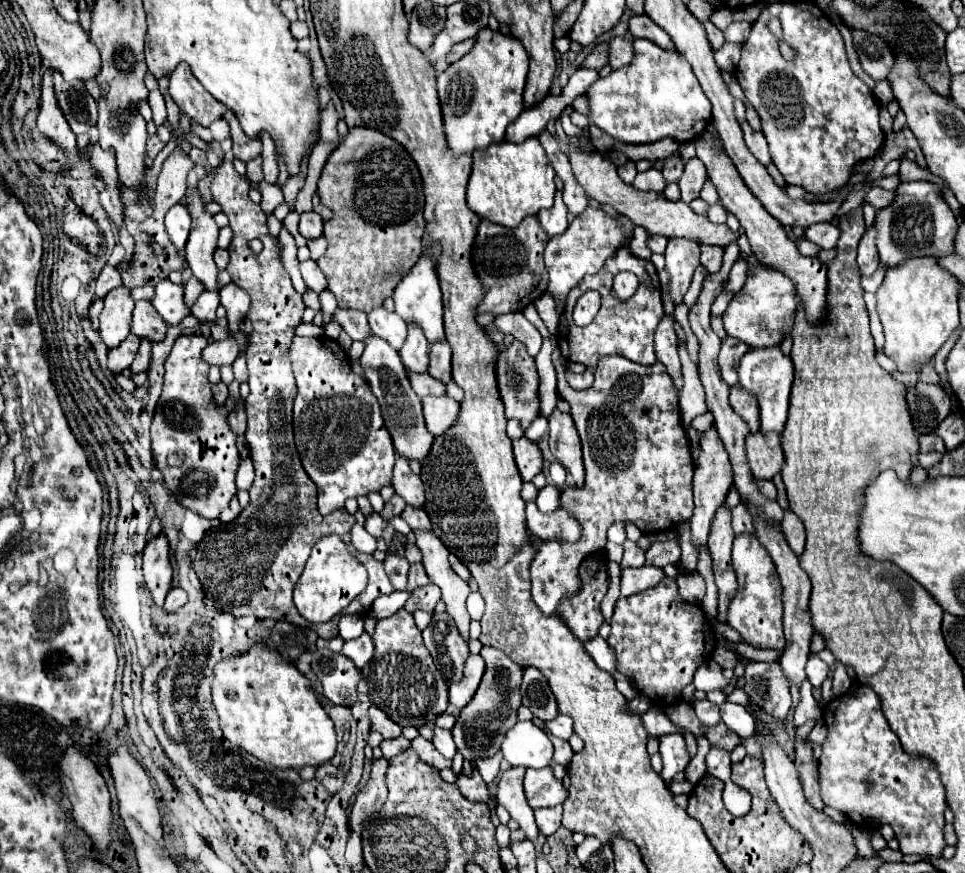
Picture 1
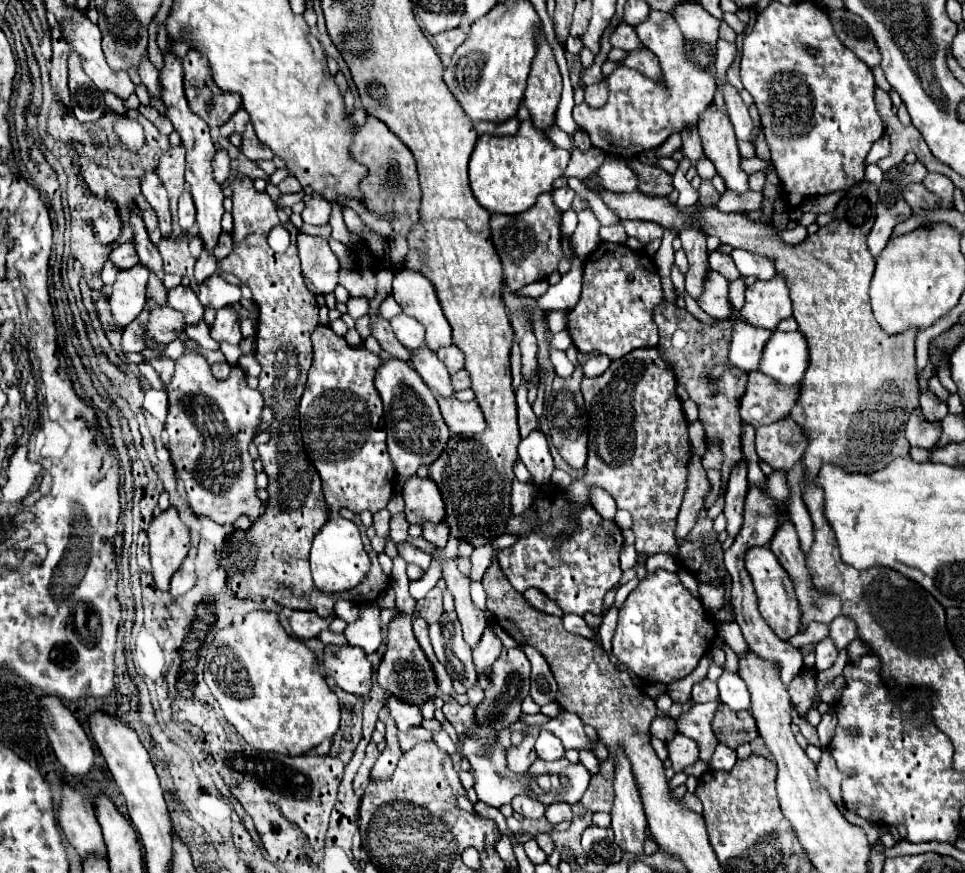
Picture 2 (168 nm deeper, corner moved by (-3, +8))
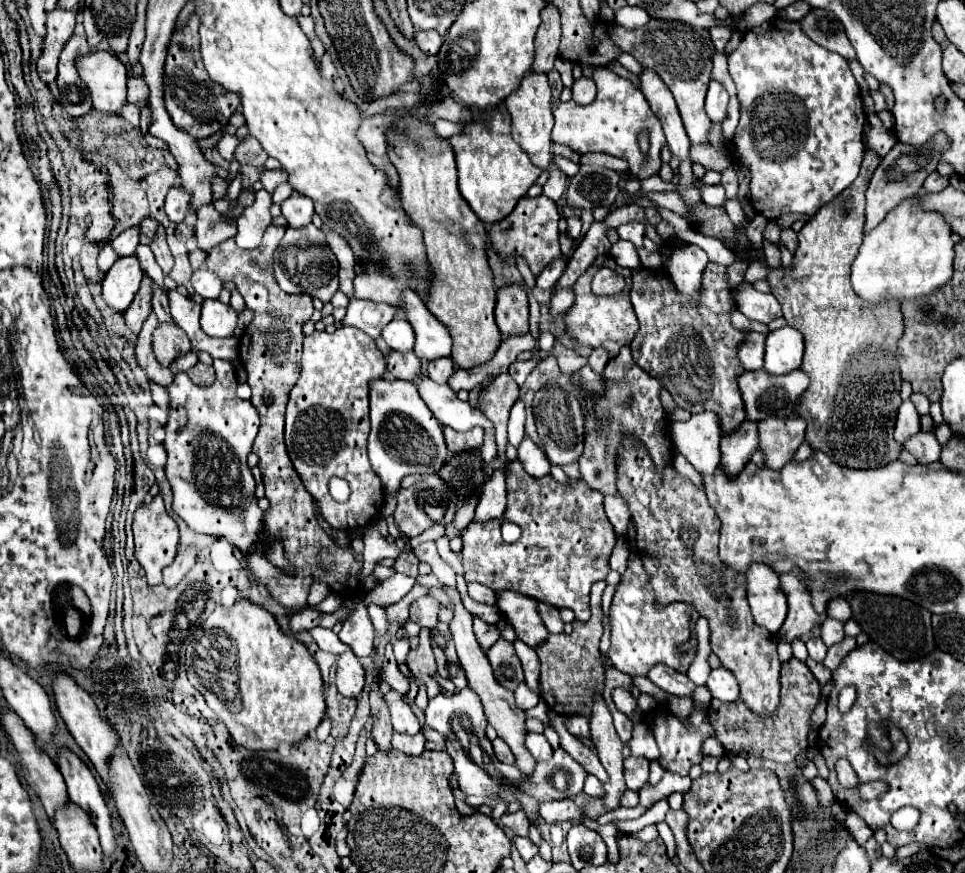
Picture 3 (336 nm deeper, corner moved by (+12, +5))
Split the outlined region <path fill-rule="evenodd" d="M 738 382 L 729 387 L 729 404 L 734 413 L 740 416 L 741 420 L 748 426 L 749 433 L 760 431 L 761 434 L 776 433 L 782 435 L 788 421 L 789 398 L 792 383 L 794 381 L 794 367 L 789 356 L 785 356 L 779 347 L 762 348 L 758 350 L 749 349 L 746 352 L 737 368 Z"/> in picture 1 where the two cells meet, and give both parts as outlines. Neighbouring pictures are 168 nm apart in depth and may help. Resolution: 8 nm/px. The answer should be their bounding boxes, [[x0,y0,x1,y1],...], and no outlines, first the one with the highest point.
[[737,347,794,436],[729,384,760,433]]

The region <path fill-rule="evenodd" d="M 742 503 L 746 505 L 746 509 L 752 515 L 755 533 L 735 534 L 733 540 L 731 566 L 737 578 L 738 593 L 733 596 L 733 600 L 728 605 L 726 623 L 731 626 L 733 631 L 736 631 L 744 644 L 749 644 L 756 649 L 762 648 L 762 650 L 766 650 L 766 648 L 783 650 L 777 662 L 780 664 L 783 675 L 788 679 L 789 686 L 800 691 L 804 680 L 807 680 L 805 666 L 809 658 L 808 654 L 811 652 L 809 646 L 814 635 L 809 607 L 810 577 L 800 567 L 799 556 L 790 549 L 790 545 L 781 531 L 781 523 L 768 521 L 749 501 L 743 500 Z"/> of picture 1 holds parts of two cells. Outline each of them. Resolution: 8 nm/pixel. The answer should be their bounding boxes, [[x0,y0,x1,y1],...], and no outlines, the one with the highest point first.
[[743,500,814,690],[726,533,785,651]]

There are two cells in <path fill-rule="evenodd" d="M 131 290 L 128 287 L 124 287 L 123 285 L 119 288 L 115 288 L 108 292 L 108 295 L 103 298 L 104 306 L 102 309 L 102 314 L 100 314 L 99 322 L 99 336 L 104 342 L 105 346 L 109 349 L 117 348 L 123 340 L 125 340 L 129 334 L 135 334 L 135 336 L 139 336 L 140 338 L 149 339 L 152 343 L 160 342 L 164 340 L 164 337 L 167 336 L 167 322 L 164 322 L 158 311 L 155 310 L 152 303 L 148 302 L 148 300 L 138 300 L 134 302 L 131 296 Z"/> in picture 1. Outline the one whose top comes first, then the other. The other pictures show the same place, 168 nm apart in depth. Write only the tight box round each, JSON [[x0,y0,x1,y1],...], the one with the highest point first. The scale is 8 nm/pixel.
[[99,285,135,349],[130,300,167,343]]

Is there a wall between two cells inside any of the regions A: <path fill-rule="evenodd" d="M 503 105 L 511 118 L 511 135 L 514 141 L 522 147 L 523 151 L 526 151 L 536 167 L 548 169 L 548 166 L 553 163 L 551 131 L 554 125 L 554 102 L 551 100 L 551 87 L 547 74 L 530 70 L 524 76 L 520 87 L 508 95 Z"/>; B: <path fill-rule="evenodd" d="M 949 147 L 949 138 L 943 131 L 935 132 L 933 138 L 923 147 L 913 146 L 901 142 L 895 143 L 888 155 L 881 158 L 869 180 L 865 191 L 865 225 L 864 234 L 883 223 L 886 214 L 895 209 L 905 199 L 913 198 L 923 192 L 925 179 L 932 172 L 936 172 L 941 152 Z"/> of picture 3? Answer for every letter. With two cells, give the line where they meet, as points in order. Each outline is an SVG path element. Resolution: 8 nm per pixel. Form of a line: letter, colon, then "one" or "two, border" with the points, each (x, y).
A: one
B: one

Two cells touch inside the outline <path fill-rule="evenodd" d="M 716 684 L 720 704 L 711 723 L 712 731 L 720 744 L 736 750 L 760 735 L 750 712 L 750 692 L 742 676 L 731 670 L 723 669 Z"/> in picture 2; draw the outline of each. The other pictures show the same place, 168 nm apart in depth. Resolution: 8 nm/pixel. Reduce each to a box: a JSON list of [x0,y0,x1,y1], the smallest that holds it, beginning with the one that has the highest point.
[[716,669,750,711],[711,703,760,750]]

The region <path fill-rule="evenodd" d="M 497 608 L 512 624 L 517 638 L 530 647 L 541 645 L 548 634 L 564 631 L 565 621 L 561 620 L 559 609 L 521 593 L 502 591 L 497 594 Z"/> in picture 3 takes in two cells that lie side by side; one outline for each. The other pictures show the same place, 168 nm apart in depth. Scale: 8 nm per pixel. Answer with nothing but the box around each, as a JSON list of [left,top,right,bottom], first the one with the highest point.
[[497,591,549,648],[539,602,565,634]]

